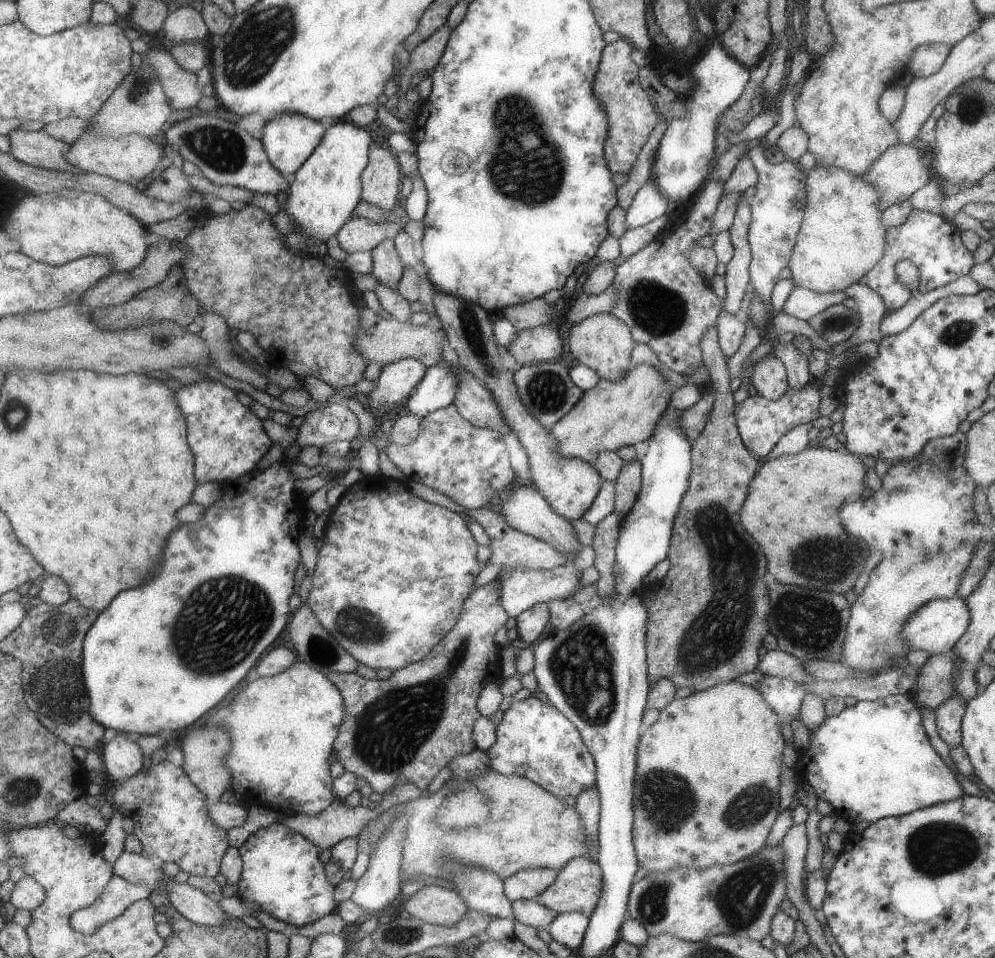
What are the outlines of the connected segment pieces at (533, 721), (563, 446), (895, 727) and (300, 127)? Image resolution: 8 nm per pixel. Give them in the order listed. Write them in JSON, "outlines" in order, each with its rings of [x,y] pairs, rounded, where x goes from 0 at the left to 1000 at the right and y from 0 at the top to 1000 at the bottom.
{"outlines":[[[[538,727],[515,732],[497,758],[497,768],[497,775],[488,783],[495,806],[502,806],[506,810],[518,809],[529,812],[546,822],[552,829],[572,837],[575,837],[584,825],[598,820],[600,801],[596,788],[585,773],[585,768],[577,755],[552,733],[545,733]]],[[[652,380],[634,383],[622,399],[601,396],[596,405],[585,409],[586,413],[582,415],[576,427],[551,448],[554,456],[558,457],[558,470],[570,478],[584,478],[586,482],[595,483],[606,470],[619,471],[626,466],[641,467],[650,461],[659,448],[661,437],[670,428],[674,415],[670,410],[668,398],[670,397],[666,395],[666,390],[662,390],[662,386],[658,386],[658,382]]],[[[914,724],[861,732],[859,736],[848,739],[845,745],[829,748],[829,754],[814,765],[811,782],[802,785],[801,790],[797,802],[801,818],[809,816],[815,820],[822,835],[832,837],[838,848],[854,861],[861,858],[875,860],[886,854],[906,853],[938,838],[954,837],[968,831],[961,810],[936,780],[926,757],[926,745]]],[[[280,119],[263,132],[263,151],[267,163],[287,187],[290,187],[296,177],[308,168],[308,165],[320,154],[324,147],[325,138],[329,136],[330,127],[323,127],[315,123],[307,123],[305,119]]]]}

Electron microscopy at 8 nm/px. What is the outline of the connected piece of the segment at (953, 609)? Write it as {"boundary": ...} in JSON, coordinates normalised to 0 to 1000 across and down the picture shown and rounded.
{"boundary":[[[956,623],[931,628],[908,651],[908,668],[914,678],[928,678],[934,684],[951,682],[959,676],[963,666],[975,652],[975,636],[967,624]]]}

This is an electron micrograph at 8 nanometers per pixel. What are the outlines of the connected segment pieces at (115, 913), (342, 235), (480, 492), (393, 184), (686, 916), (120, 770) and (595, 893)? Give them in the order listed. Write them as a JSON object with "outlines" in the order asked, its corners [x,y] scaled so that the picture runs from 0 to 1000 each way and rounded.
{"outlines":[[[[116,912],[108,923],[107,928],[104,929],[104,935],[97,942],[93,942],[93,946],[82,948],[71,957],[71,965],[75,971],[83,973],[83,975],[95,975],[104,965],[120,958],[133,944],[139,939],[149,937],[151,932],[150,927],[146,923],[134,923],[126,916]]],[[[354,225],[338,243],[343,261],[349,265],[367,263],[375,260],[385,251],[393,248],[405,239],[406,231],[377,234],[368,228]]],[[[454,420],[421,436],[419,455],[413,461],[405,465],[392,462],[384,468],[408,501],[427,505],[471,533],[487,529],[495,514],[502,514],[516,501],[510,470],[499,449],[477,446],[460,431],[460,425]]],[[[375,149],[371,157],[371,168],[364,177],[363,207],[383,217],[394,219],[399,215],[399,203],[401,203],[401,188],[403,177],[399,171],[399,165],[391,154],[379,154]]],[[[785,881],[767,882],[763,889],[737,902],[719,902],[713,906],[680,904],[666,910],[652,910],[634,925],[630,954],[646,966],[651,977],[676,975],[678,979],[703,983],[717,976],[737,975],[763,983],[774,975],[774,961],[781,954],[783,942],[789,935],[789,891]]],[[[120,764],[101,784],[104,800],[117,814],[128,814],[140,807],[144,799],[142,782],[130,766]]],[[[577,895],[570,899],[561,908],[558,919],[552,923],[544,933],[535,937],[548,948],[559,953],[570,953],[580,951],[587,955],[593,955],[600,948],[602,936],[605,933],[605,908],[598,897]]]]}

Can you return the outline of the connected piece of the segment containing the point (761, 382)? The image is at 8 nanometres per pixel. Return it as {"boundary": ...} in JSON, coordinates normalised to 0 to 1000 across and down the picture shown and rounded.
{"boundary":[[[779,371],[764,374],[755,388],[755,401],[761,412],[776,419],[785,415],[791,407],[789,383],[786,376]]]}

